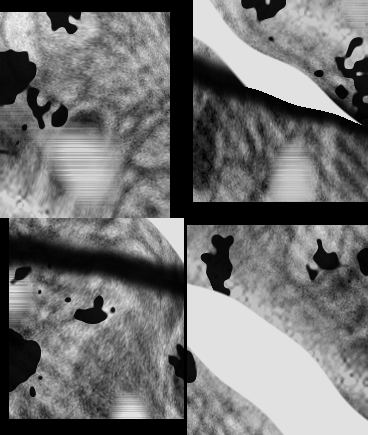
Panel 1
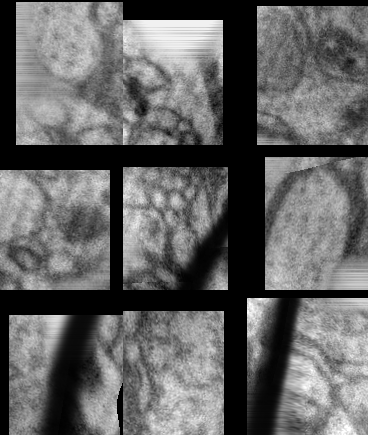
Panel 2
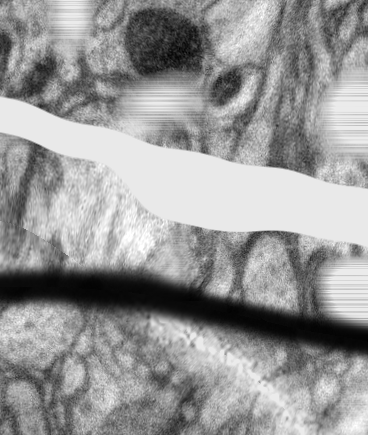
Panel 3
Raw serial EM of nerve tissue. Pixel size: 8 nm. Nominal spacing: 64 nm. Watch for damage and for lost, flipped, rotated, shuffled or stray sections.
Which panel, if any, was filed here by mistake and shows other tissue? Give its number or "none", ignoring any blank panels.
1

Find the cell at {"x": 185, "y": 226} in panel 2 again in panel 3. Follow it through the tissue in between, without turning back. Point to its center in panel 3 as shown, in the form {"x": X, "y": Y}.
{"x": 67, "y": 62}

